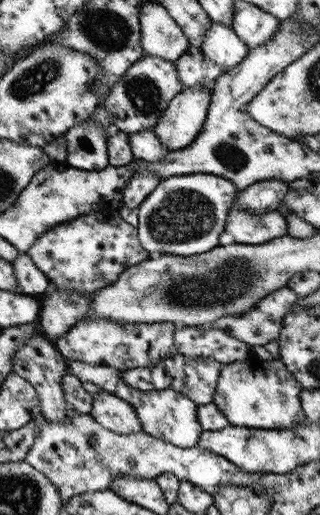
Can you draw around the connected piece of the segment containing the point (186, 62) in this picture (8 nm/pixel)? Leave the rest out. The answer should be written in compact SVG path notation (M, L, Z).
M188 45L184 54L174 62L177 80L183 87L204 87L220 76L219 66L209 62L200 48Z

